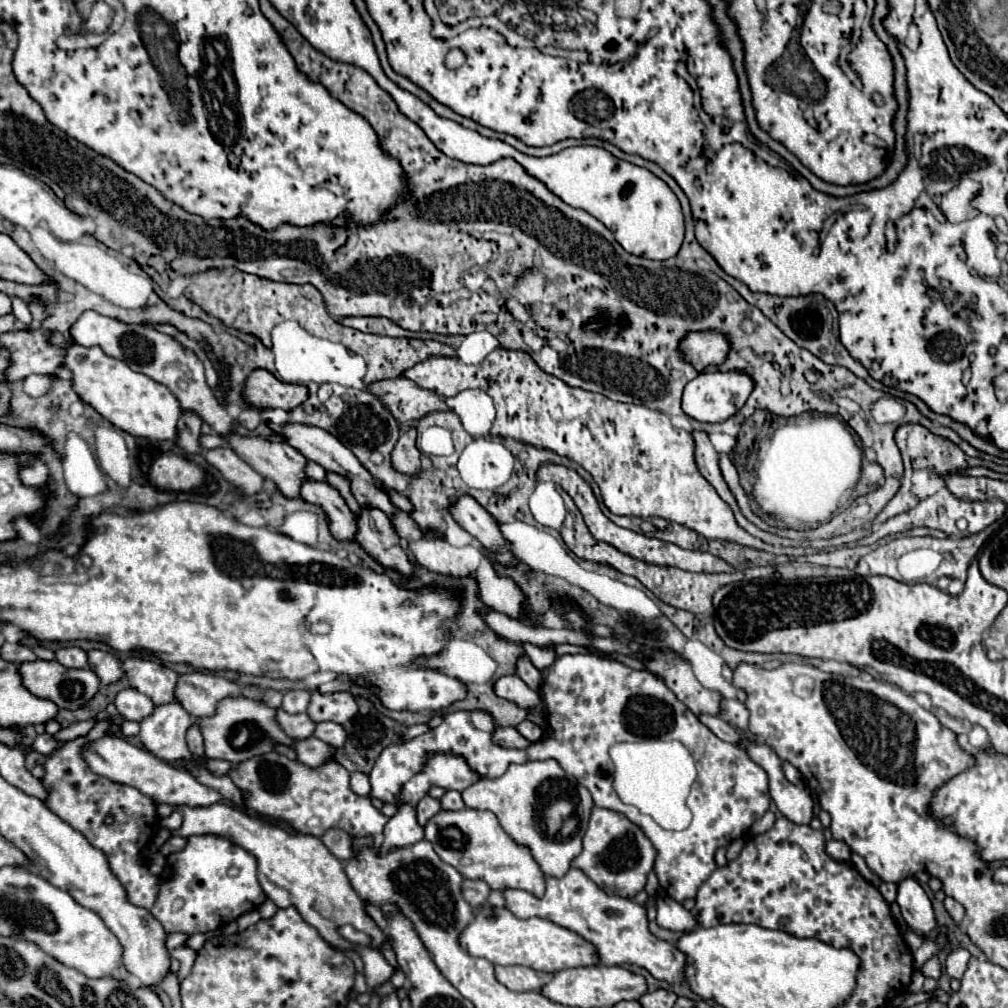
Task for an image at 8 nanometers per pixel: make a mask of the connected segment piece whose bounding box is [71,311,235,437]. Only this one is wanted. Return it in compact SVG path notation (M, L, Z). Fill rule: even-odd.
M85 311L79 317L79 321L71 327L71 337L75 343L79 343L83 347L95 347L95 345L101 347L107 355L123 361L133 371L143 373L143 375L151 377L153 381L165 385L179 399L179 403L185 411L197 413L221 437L229 435L229 431L235 431L233 419L229 417L227 409L217 401L217 397L213 395L213 391L209 389L209 385L205 381L203 363L197 359L197 355L191 349L185 349L173 337L159 333L157 329L143 327L143 325L127 325L127 323L115 321L111 317L103 317L95 311Z

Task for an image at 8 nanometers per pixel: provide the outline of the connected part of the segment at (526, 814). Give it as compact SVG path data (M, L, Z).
M547 759L547 761L527 761L527 763L523 763L523 765L513 765L513 763L511 763L509 769L505 771L505 775L501 775L501 777L497 777L497 779L481 779L481 781L473 783L471 787L467 787L461 795L463 795L463 801L465 801L467 807L493 811L493 813L497 815L501 827L507 831L507 835L511 835L517 843L527 845L527 847L531 849L531 853L533 853L535 861L539 863L539 867L543 869L543 873L549 875L549 877L557 877L557 879L559 879L561 875L565 875L565 873L571 869L571 861L581 853L581 837L583 837L589 822L589 819L587 819L585 829L581 829L581 827L578 826L578 832L569 835L569 837L561 837L561 839L559 839L559 837L545 837L543 831L539 829L539 825L537 825L537 789L539 789L539 785L541 785L543 781L556 778L563 779L564 777L565 772L559 767L559 763L557 763L555 759Z

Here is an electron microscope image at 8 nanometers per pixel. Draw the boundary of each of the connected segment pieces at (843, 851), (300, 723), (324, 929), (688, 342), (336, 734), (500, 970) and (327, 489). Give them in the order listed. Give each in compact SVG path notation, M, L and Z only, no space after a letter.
M827 841L827 853L833 859L843 861L843 863L847 863L849 857L851 857L851 851L849 851L849 847L843 841Z
M277 709L277 721L281 729L291 737L291 739L307 739L313 737L313 727L315 723L309 719L307 713L297 713L289 715L283 709Z
M229 805L179 807L179 811L183 813L183 825L179 829L181 837L213 833L229 839L231 843L237 843L239 847L245 847L245 851L249 851L257 859L259 883L265 895L275 901L277 907L295 905L301 917L311 927L315 927L329 945L343 951L357 951L357 947L353 947L353 943L349 943L347 939L341 939L341 933L337 931L337 927L343 927L345 923L353 925L357 931L365 931L371 937L369 947L377 947L377 951L381 951L385 943L391 943L389 935L369 917L369 913L365 911L365 903L349 885L343 863L329 853L319 837L301 833L291 835L283 827L273 827L265 823L271 817L255 819Z
M697 331L683 339L681 351L697 371L703 371L707 365L719 365L725 359L729 353L729 343L721 333Z
M317 723L315 737L333 747L341 747L345 743L345 729L339 723Z
M495 965L497 981L511 991L539 991L553 975L521 965Z
M307 481L301 487L301 499L319 505L325 513L325 519L329 523L329 531L337 541L353 543L353 531L357 531L357 521L351 509L347 507L345 499L339 495L339 491L327 483Z

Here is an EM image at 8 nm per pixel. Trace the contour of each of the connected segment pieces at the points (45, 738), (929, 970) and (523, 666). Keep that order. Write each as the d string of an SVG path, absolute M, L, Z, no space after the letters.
M43 733L43 735L37 735L37 739L33 741L33 749L35 749L37 753L51 755L51 753L55 753L55 749L57 749L57 741L55 741L51 735Z
M937 957L929 959L929 961L923 965L921 971L923 971L925 977L931 977L931 979L939 981L939 979L941 979L941 963L939 963L939 959L937 959Z
M521 655L521 659L517 659L517 671L515 671L517 677L521 677L531 689L539 689L541 687L541 673L539 669L531 663L531 659L527 655Z

